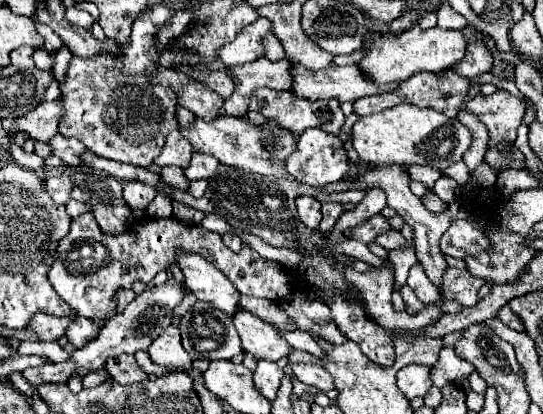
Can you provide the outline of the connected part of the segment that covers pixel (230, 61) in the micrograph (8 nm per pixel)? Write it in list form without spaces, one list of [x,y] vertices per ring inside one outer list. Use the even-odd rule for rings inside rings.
[[[258,18],[250,26],[242,28],[232,42],[226,42],[216,54],[226,66],[254,62],[262,56],[262,36],[270,32],[270,22],[266,18]]]

